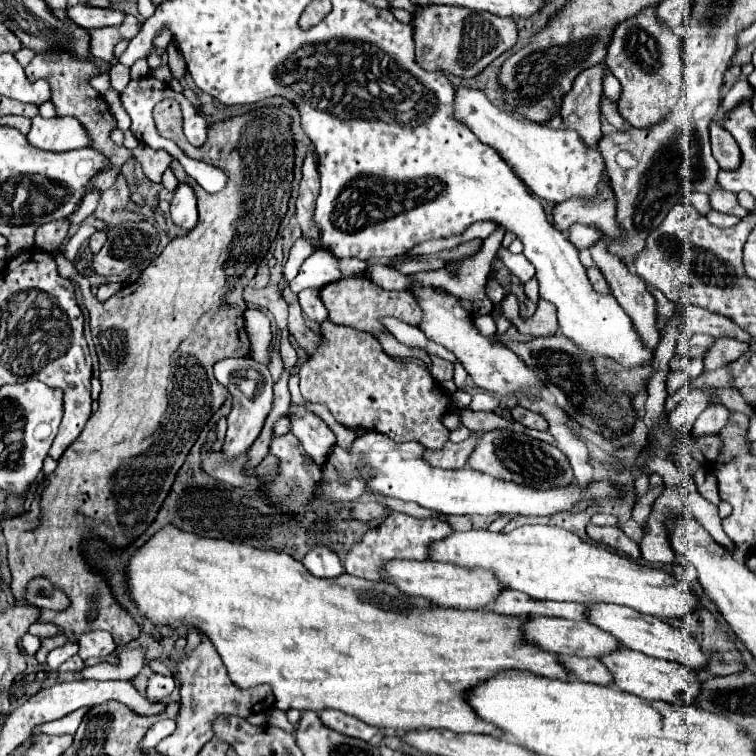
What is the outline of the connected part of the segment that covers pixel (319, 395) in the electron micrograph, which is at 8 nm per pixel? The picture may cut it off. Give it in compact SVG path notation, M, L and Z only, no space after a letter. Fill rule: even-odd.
M329 320L321 324L321 342L315 352L301 364L301 394L309 404L323 404L329 408L331 416L345 428L361 428L387 434L395 442L417 440L429 450L441 450L445 442L449 442L449 430L443 426L443 416L449 412L451 396L437 384L437 380L429 374L427 368L411 362L397 362L387 356L377 338L367 332L337 326Z

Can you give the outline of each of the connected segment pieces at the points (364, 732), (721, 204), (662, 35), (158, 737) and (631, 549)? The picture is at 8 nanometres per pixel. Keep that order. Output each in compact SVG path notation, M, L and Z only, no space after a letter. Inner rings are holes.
M323 710L323 712L319 712L319 718L331 730L335 730L339 734L345 734L345 736L361 738L365 742L371 742L371 738L375 734L383 734L381 730L377 730L377 728L361 722L359 718L353 718L353 716L345 714L345 712L339 712L339 710Z
M713 190L709 194L711 198L711 208L717 210L717 212L723 212L723 214L733 214L733 216L739 216L739 218L745 218L747 210L743 206L737 204L735 200L735 194L733 192L725 192L725 190Z
M649 6L649 10L643 10L637 18L627 18L613 30L613 42L609 44L605 62L623 86L617 102L619 114L633 128L657 124L677 104L681 90L685 90L681 38L657 22L657 6Z
M159 720L159 722L155 722L155 724L147 730L147 734L145 734L143 742L141 742L141 748L143 748L143 750L155 748L163 738L167 738L169 734L173 734L175 726L177 726L175 720Z
M589 524L587 526L587 536L599 544L605 544L633 560L639 560L641 558L641 550L639 550L639 544L635 540L631 540L621 528L617 526L593 526Z

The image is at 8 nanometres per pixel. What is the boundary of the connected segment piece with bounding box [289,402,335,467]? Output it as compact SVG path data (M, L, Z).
M291 402L289 406L289 418L291 432L299 438L305 452L322 467L331 446L335 444L335 434L331 432L331 428L317 414L295 402Z

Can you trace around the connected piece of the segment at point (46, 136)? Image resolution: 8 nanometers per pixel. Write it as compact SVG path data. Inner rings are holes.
M39 114L31 118L31 130L27 142L47 152L69 152L89 146L89 136L75 118L51 118L45 120Z

